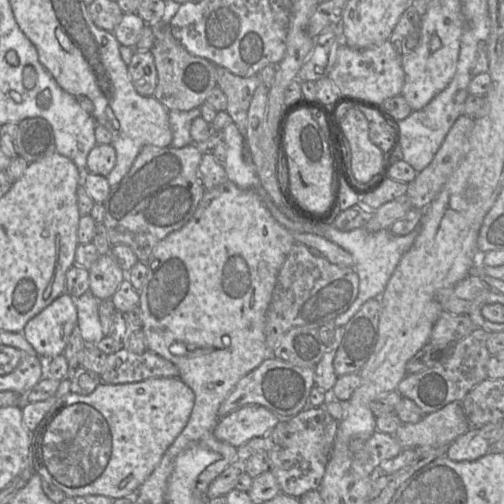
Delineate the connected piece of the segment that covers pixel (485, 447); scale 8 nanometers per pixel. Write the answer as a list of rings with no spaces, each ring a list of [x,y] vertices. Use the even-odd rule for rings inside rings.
[[[471,427],[446,448],[445,456],[453,461],[473,461],[489,453],[490,442],[481,435],[479,427]]]

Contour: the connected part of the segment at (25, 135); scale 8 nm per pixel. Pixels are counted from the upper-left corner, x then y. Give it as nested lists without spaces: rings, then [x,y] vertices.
[[[26,118],[19,122],[18,127],[17,154],[28,163],[38,161],[56,151],[52,127],[44,118]]]

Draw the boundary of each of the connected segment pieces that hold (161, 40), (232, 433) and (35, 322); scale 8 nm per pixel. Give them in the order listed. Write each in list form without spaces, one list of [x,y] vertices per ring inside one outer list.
[[[160,19],[146,24],[151,26],[154,35],[151,52],[157,70],[157,84],[153,96],[168,110],[188,111],[200,107],[217,86],[217,65],[188,52],[173,36],[168,22]]]
[[[246,405],[220,418],[213,435],[238,448],[252,438],[267,435],[279,421],[280,418],[264,406]]]
[[[63,293],[30,319],[22,333],[38,356],[54,358],[63,354],[76,325],[76,300]]]

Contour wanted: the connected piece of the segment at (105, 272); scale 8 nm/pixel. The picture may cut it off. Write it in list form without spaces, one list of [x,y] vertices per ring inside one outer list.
[[[111,254],[102,255],[89,269],[89,291],[98,300],[111,299],[127,278]]]

